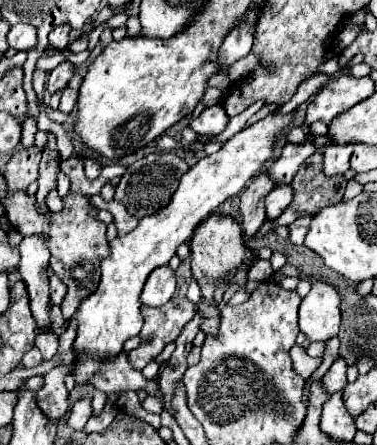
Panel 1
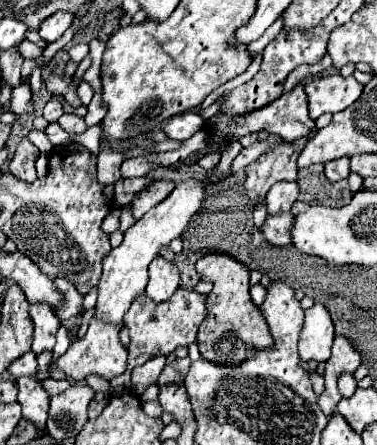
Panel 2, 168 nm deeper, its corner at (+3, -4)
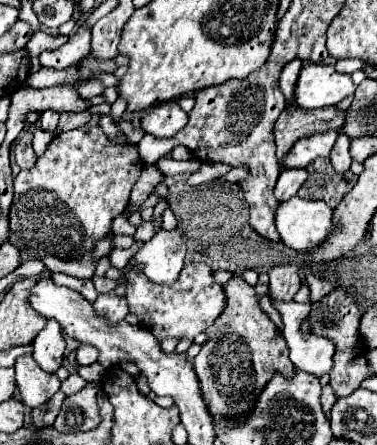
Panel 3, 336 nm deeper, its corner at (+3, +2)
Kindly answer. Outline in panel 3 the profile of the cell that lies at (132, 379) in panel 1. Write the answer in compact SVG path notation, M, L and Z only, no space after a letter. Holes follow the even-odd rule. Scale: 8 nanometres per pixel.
M110 291L110 293L102 293L94 301L94 309L98 311L98 315L106 317L108 321L122 321L128 315L128 301L124 295Z

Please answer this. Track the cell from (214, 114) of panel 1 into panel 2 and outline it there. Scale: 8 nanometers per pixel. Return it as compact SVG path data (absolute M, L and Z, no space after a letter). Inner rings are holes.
M186 111L182 115L176 115L174 119L170 119L166 125L164 125L164 131L170 139L178 139L178 141L184 141L184 139L190 139L194 133L198 133L202 127L204 127L204 119L200 113L196 111Z

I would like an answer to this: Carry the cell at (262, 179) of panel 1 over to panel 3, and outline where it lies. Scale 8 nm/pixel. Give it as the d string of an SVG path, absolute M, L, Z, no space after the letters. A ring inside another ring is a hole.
M286 107L274 125L278 161L290 151L290 147L298 139L314 133L326 133L328 129L340 129L344 121L346 121L346 111L340 111L336 107L322 107L322 109Z

